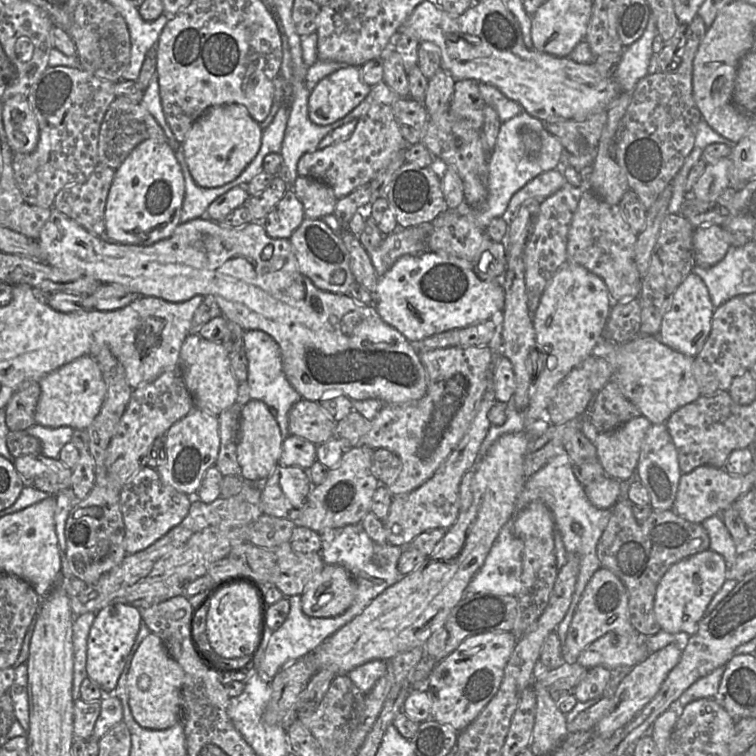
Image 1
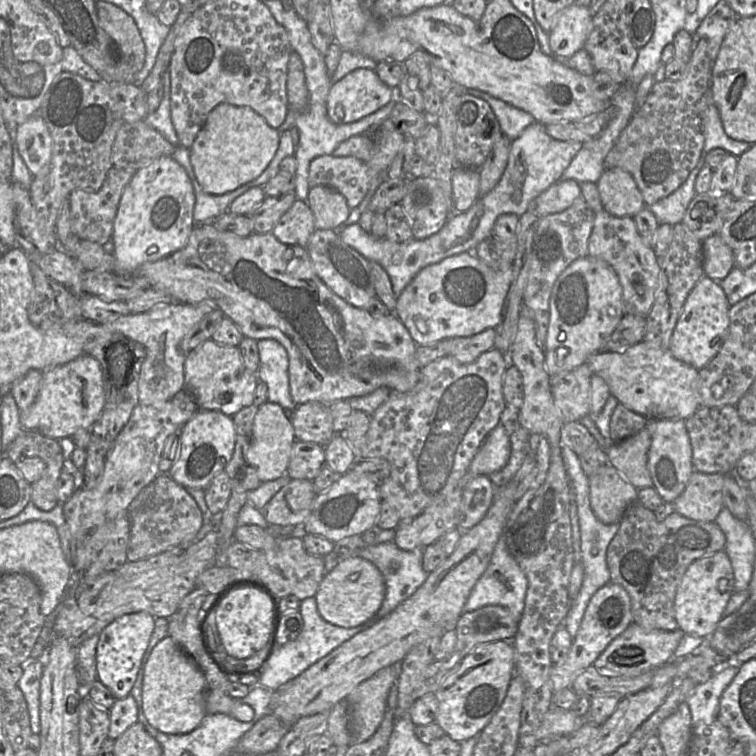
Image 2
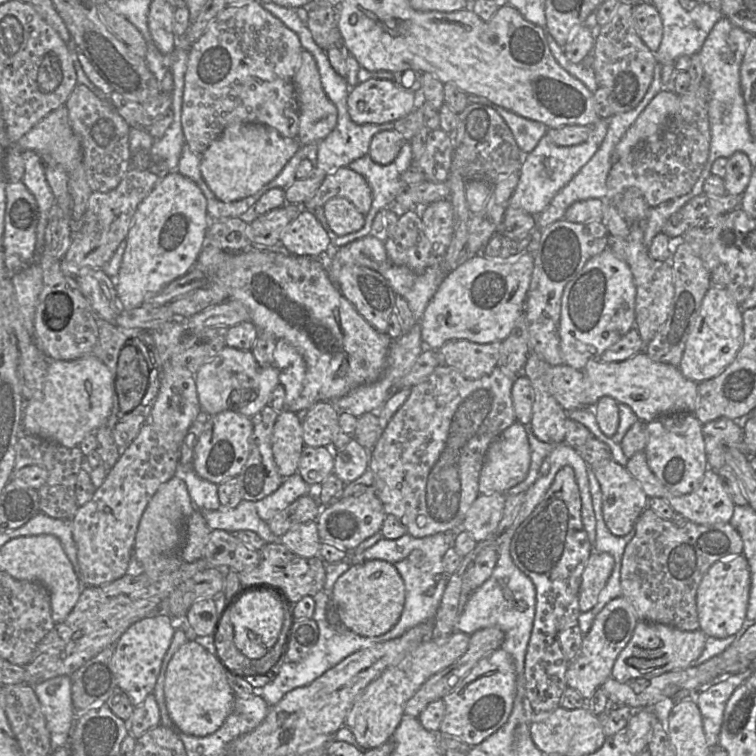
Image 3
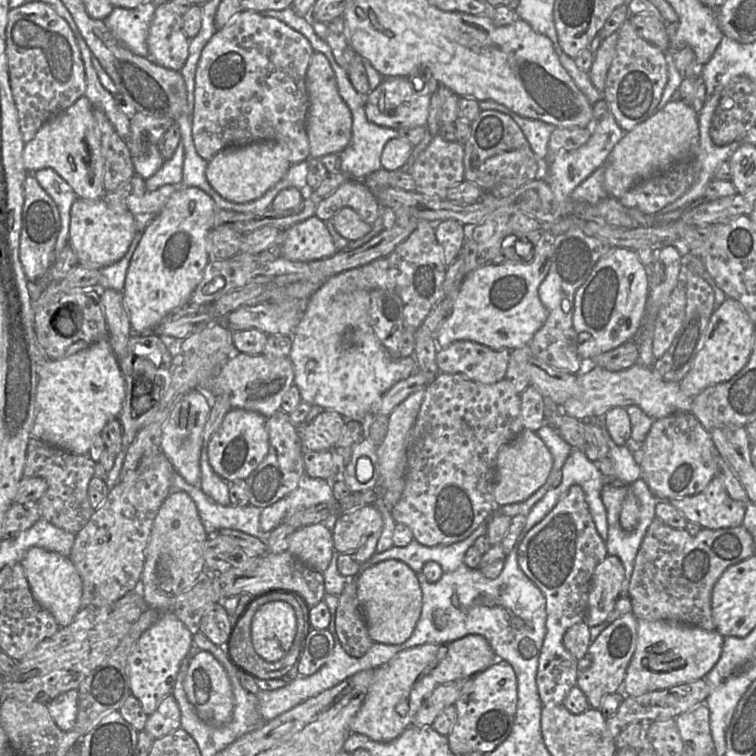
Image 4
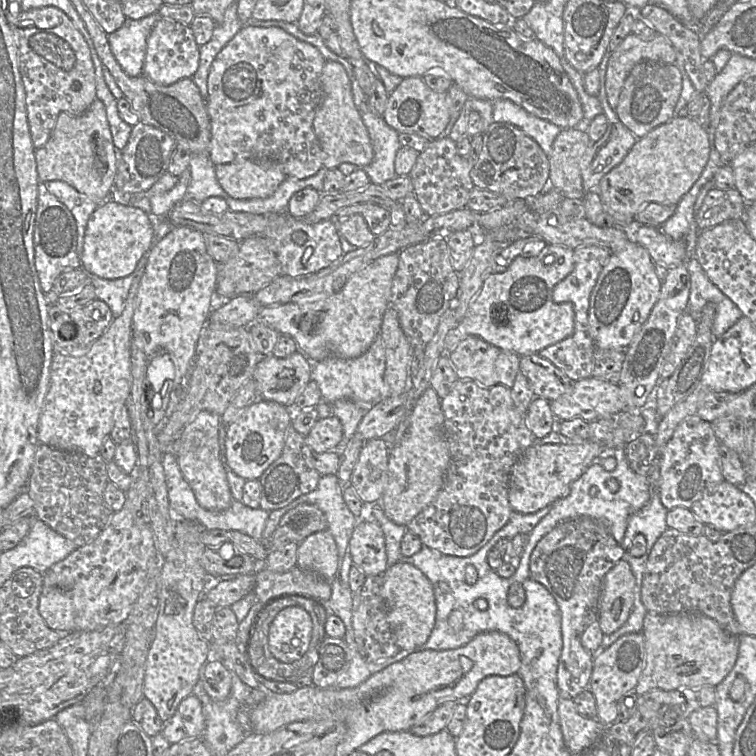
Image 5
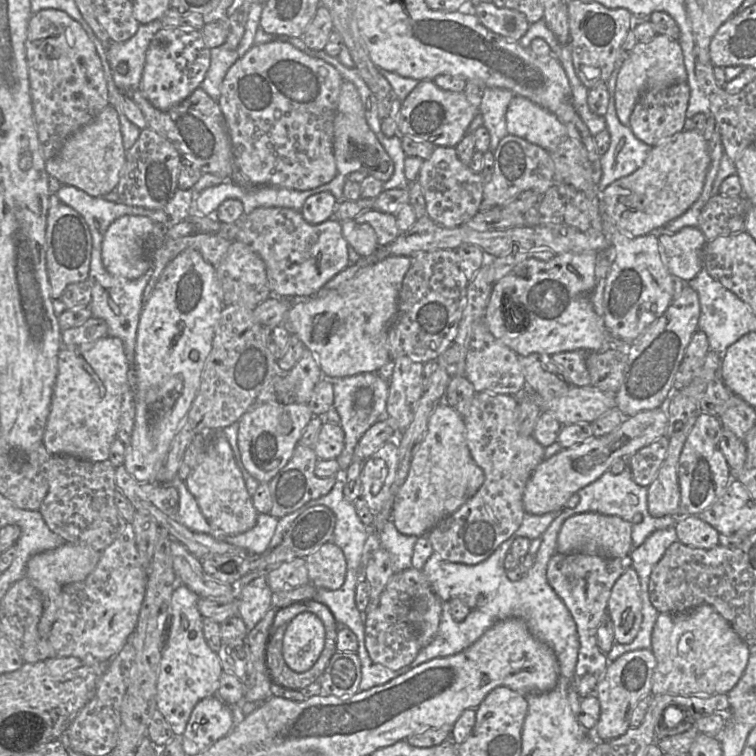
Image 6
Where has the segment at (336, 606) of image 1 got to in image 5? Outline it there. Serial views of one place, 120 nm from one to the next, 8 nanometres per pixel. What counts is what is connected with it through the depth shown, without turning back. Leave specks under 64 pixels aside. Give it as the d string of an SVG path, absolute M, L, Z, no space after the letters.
M399 561L388 566L383 573L382 596L388 608L388 622L400 649L413 649L428 640L435 624L436 605L434 587L430 580L414 565Z

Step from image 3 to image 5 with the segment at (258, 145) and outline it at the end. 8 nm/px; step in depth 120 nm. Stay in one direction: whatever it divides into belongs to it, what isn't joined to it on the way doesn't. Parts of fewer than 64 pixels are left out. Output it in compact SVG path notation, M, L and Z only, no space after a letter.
M244 161L215 167L217 180L235 199L263 198L271 195L287 177L276 161Z

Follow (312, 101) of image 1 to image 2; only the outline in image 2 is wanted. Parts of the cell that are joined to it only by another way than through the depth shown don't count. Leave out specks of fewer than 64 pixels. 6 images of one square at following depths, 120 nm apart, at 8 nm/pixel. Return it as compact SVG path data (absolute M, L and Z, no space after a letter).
M356 69L332 84L327 97L327 115L339 125L359 121L397 98L396 91L383 83L374 70Z

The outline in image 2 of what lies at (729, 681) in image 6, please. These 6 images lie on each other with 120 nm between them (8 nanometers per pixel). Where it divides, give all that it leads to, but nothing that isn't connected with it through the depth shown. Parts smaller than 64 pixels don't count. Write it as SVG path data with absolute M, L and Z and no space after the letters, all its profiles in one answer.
M631 623L623 633L617 636L607 646L592 666L604 675L623 677L640 676L668 663L673 658L675 650L684 635L685 633L681 630L647 630L637 624Z

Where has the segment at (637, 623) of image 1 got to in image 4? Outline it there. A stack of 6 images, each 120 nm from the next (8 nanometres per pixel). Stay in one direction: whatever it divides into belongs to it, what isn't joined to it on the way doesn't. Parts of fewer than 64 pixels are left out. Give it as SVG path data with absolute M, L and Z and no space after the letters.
M656 517L648 527L635 558L628 588L632 613L637 620L665 620L716 631L711 605L713 587L729 566L753 555L753 537L742 525L720 529L701 528L696 535L691 535L685 529L673 528Z

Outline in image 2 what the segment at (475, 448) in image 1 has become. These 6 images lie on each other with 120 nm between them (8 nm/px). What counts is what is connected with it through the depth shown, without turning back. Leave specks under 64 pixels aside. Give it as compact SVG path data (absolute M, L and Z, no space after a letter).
M457 486L441 502L425 508L413 518L400 520L393 542L402 550L411 551L434 544L446 532L458 528L461 516L462 487Z

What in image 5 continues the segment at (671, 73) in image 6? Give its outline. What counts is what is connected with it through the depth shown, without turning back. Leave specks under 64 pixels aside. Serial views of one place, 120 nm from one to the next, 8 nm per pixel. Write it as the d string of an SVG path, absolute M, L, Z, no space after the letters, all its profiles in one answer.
M630 33L611 53L605 73L605 92L610 107L615 110L619 102L619 95L624 82L635 65L642 61L652 61L662 64L675 64L676 49L671 45L667 38L657 34L653 38L640 38L634 33Z

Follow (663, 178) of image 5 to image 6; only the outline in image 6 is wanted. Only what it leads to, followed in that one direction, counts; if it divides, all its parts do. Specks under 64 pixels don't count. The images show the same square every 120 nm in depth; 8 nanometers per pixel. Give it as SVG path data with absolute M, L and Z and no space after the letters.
M682 130L653 146L644 164L634 173L615 180L601 192L605 212L630 236L655 233L699 198L708 166L708 142L703 133Z

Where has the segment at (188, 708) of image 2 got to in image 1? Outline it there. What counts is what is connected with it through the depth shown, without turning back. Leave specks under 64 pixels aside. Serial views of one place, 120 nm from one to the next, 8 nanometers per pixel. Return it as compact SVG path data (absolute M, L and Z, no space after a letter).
M150 633L140 643L129 664L129 705L136 722L146 729L163 730L181 724L181 695L184 672L169 655L161 639Z

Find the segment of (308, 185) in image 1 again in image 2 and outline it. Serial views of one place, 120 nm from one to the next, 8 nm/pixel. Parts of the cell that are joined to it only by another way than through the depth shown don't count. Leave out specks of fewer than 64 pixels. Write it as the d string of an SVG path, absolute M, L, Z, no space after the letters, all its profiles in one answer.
M326 186L311 187L306 203L313 212L316 229L335 230L347 221L351 213L346 198Z

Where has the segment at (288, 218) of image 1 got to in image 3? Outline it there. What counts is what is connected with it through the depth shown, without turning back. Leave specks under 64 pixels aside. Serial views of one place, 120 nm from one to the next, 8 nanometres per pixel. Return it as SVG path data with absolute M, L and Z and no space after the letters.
M306 209L287 226L281 236L280 245L288 254L311 257L325 256L328 249L336 247L315 215Z

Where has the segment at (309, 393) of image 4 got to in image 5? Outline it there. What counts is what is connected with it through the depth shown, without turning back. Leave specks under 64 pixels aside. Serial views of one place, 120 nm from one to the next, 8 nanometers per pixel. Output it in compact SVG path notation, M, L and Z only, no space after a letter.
M381 332L368 350L352 359L328 357L321 361L312 361L311 380L315 381L321 391L322 401L333 403L336 400L351 400L359 405L373 405L388 397L384 380L386 369L385 343Z

